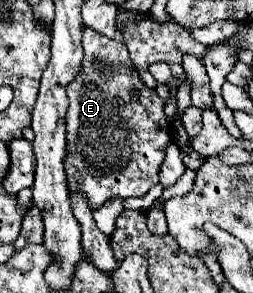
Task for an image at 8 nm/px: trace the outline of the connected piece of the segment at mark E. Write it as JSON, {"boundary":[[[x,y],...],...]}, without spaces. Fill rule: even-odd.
{"boundary":[[[84,26],[82,48],[82,68],[66,90],[70,102],[66,112],[66,174],[70,190],[84,192],[90,208],[96,210],[112,198],[144,196],[158,184],[158,172],[166,158],[166,144],[172,140],[172,128],[164,118],[164,100],[140,82],[122,42]],[[98,62],[110,64],[114,76],[98,70]],[[118,96],[126,106],[118,106]]]}

